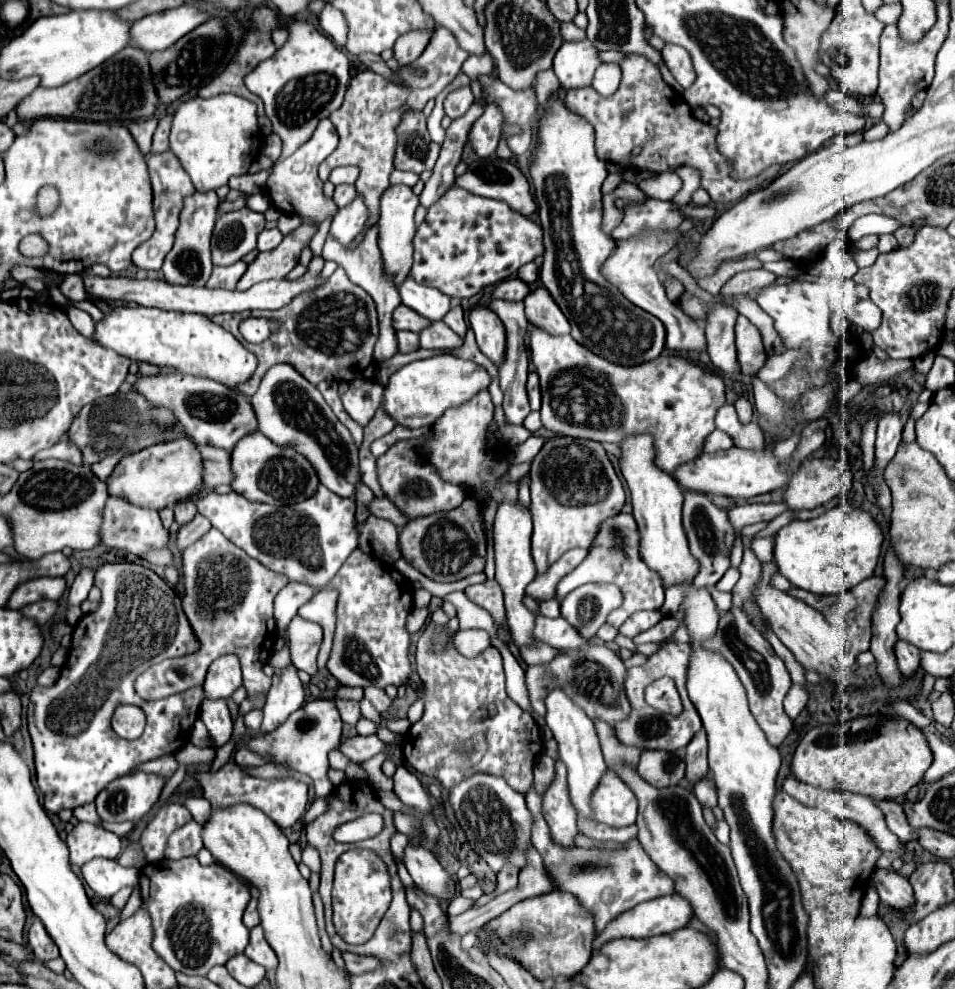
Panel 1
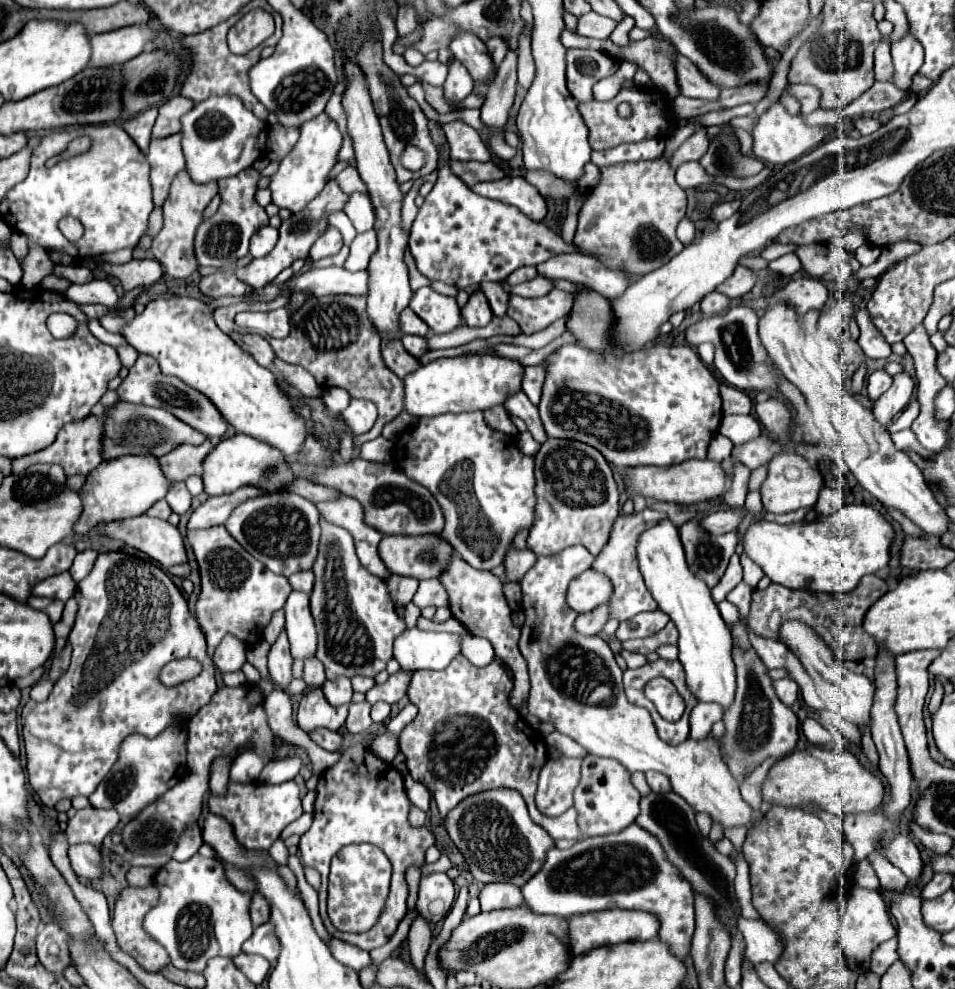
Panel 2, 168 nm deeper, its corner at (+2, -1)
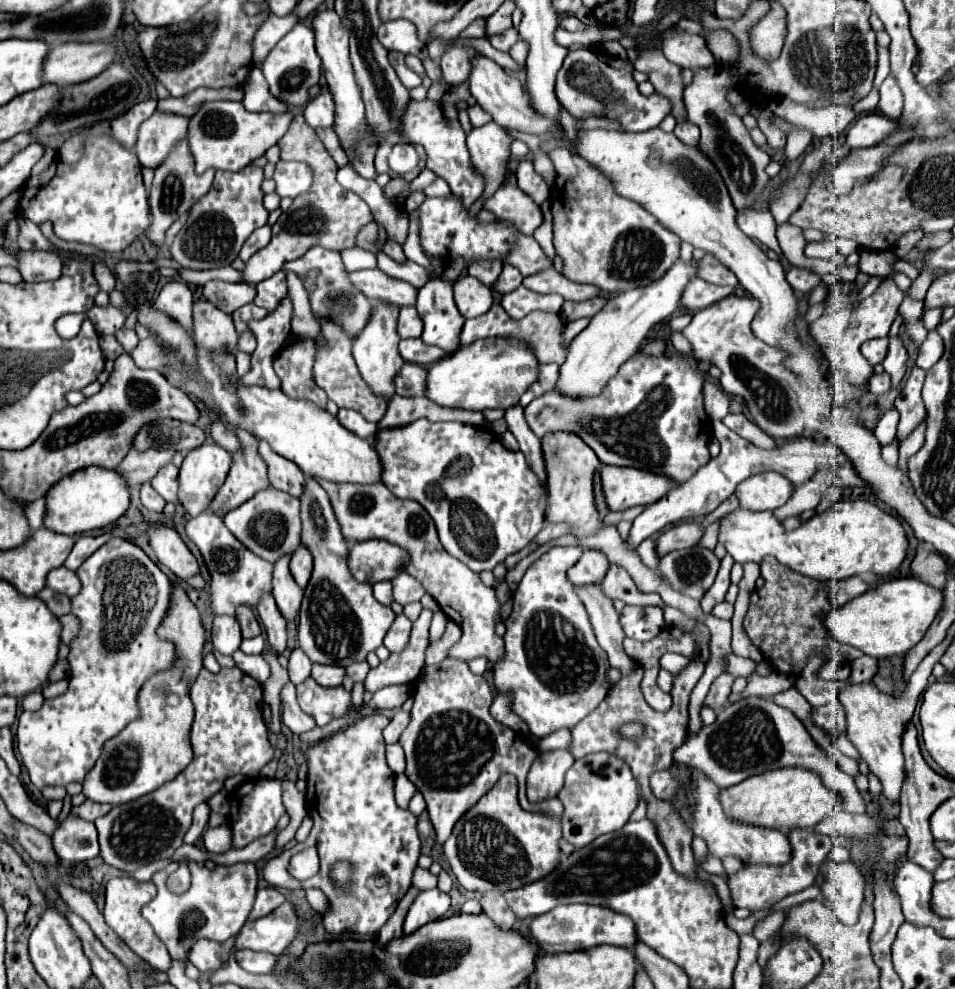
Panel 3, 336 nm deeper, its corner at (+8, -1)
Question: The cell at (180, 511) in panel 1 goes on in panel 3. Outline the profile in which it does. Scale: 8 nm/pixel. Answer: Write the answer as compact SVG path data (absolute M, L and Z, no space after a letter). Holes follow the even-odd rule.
M165 466L163 470L159 470L159 474L151 480L151 486L155 488L155 492L171 504L177 504L177 492L179 492L179 468L177 466Z

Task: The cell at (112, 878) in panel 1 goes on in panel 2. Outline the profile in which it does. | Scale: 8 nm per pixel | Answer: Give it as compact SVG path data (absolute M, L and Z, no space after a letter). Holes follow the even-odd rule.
M87 844L71 846L69 860L77 876L83 876L83 878L101 876L101 850L97 846L87 846Z

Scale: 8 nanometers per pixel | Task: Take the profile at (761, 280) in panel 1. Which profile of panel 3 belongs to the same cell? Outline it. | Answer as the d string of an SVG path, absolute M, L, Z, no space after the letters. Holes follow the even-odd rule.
M707 254L701 258L701 262L703 262L703 274L699 274L699 278L703 278L705 282L717 284L717 286L731 286L731 288L739 284L737 276L727 266L723 266L715 256Z

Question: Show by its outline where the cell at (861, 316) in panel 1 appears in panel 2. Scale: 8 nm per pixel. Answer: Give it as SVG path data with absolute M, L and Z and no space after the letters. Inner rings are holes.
M861 306L855 314L855 320L859 324L859 346L865 352L865 356L869 358L889 358L891 354L891 346L885 342L885 338L877 332L877 328L873 326L873 322L869 320L869 314L865 310L865 306Z

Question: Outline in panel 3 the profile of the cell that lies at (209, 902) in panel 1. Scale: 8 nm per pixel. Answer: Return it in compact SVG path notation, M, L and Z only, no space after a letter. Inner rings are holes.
M171 862L163 870L153 876L153 884L157 886L157 896L143 906L143 918L151 924L155 934L167 946L171 960L189 962L189 950L201 938L225 942L231 936L239 934L241 926L245 924L251 902L255 900L257 888L257 870L251 862L237 862L233 866L217 866L209 870L205 866L197 866L195 862L189 864L191 870L191 886L183 894L173 894L167 888L167 878L177 870L177 864Z

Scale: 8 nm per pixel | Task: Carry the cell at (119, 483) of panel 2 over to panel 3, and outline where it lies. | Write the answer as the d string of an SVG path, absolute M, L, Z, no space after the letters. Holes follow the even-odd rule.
M89 466L77 470L57 482L47 492L47 514L45 514L45 528L53 528L55 532L77 536L89 530L99 530L109 524L115 524L131 504L131 494L127 486L127 478L117 470L107 470L101 466ZM53 510L53 512L51 512Z

